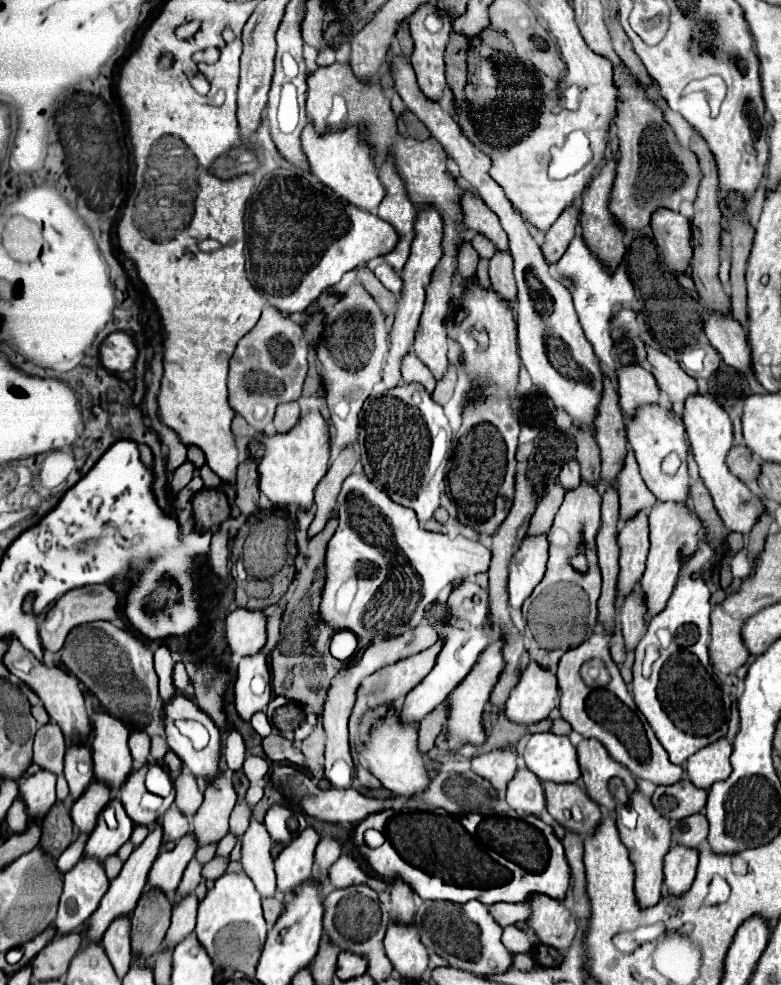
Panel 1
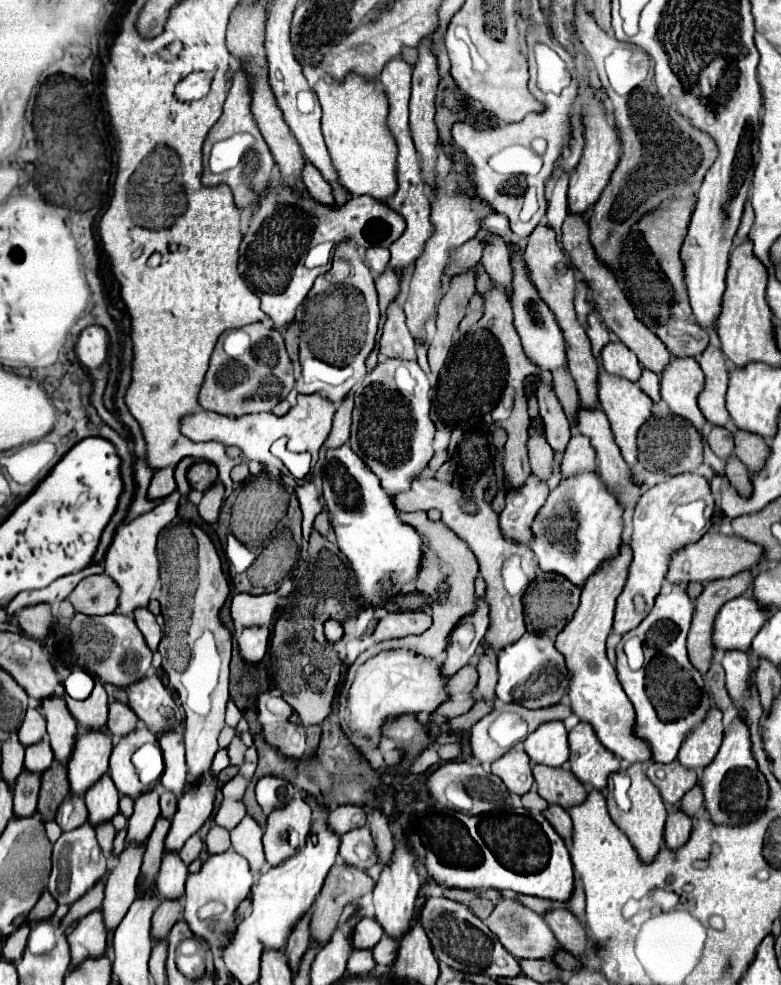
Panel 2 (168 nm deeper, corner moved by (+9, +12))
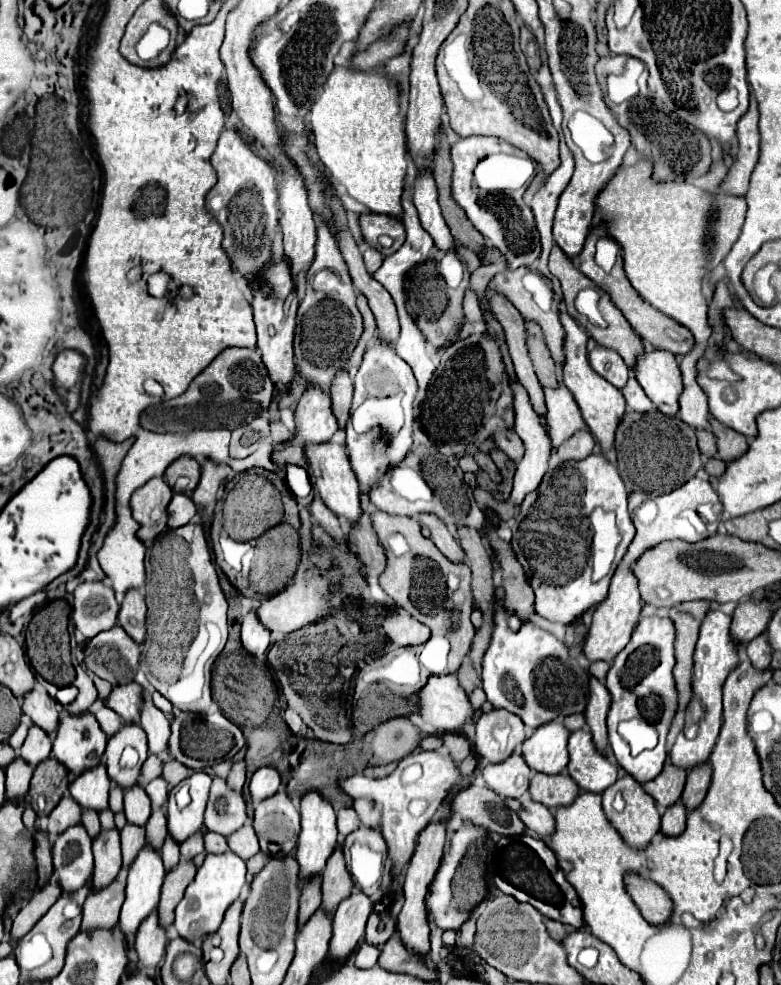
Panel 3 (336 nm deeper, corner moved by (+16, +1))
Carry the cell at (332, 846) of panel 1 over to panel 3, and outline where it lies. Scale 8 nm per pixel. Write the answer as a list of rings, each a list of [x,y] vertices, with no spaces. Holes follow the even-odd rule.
[[[354,808],[338,810],[338,834],[342,838],[348,836],[350,832],[354,832],[358,826],[360,826],[360,820],[358,820],[358,814]]]

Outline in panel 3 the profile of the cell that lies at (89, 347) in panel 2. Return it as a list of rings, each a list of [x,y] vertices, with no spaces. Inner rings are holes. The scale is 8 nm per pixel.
[[[62,350],[54,364],[52,364],[52,374],[54,374],[54,386],[56,388],[72,388],[78,378],[80,370],[84,364],[84,356],[76,350]]]

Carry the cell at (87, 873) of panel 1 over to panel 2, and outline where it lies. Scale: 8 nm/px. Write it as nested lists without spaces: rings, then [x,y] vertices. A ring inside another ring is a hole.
[[[83,823],[75,831],[63,833],[53,845],[53,871],[47,889],[59,905],[71,905],[77,899],[81,899],[85,891],[91,889],[105,873],[107,873],[107,863],[95,839],[95,829],[91,827],[91,823]]]

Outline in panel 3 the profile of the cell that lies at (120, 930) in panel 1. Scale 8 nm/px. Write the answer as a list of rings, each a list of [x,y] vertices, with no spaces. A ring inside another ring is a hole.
[[[126,824],[120,834],[122,834],[122,856],[124,856],[124,864],[122,864],[122,872],[120,872],[118,878],[124,878],[128,866],[132,864],[132,860],[140,852],[140,848],[146,844],[146,830],[144,830],[144,826]]]

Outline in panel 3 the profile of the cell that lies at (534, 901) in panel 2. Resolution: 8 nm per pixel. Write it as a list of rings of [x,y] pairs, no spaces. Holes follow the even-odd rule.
[[[544,918],[544,924],[546,924],[546,928],[548,928],[550,936],[552,936],[556,942],[562,942],[562,940],[566,938],[566,934],[570,932],[570,930],[568,930],[564,924],[554,922],[554,920],[548,920],[548,918]]]

